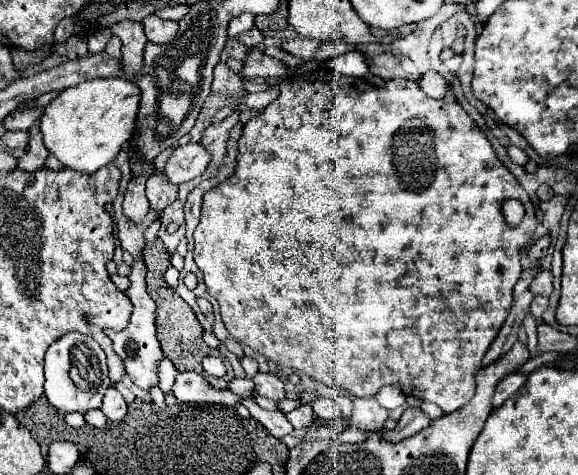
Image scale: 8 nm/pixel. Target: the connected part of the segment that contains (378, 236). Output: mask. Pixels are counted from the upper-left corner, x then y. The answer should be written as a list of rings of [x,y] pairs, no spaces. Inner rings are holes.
[[[319,67],[305,75],[285,77],[279,83],[279,97],[243,125],[237,147],[239,155],[233,175],[203,195],[201,221],[193,233],[195,263],[203,273],[209,295],[213,295],[221,307],[221,317],[231,337],[271,359],[279,367],[280,375],[288,376],[292,370],[297,372],[302,387],[307,385],[303,387],[307,390],[312,390],[317,384],[315,381],[319,381],[355,397],[371,397],[385,385],[397,385],[403,395],[431,401],[439,405],[443,413],[461,409],[473,397],[473,375],[481,369],[485,351],[509,315],[513,285],[521,275],[521,249],[531,241],[537,217],[527,191],[497,159],[477,123],[461,109],[453,87],[449,85],[447,95],[435,101],[409,79],[389,79],[383,87],[375,87],[367,79],[345,77],[333,73],[329,67]],[[509,197],[521,199],[527,211],[517,229],[507,227],[501,213],[501,205]]]

